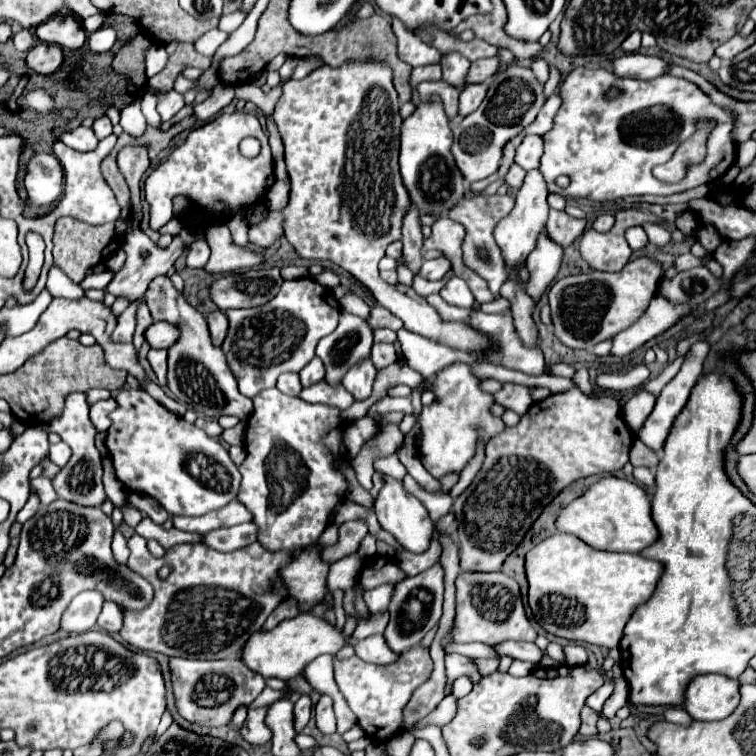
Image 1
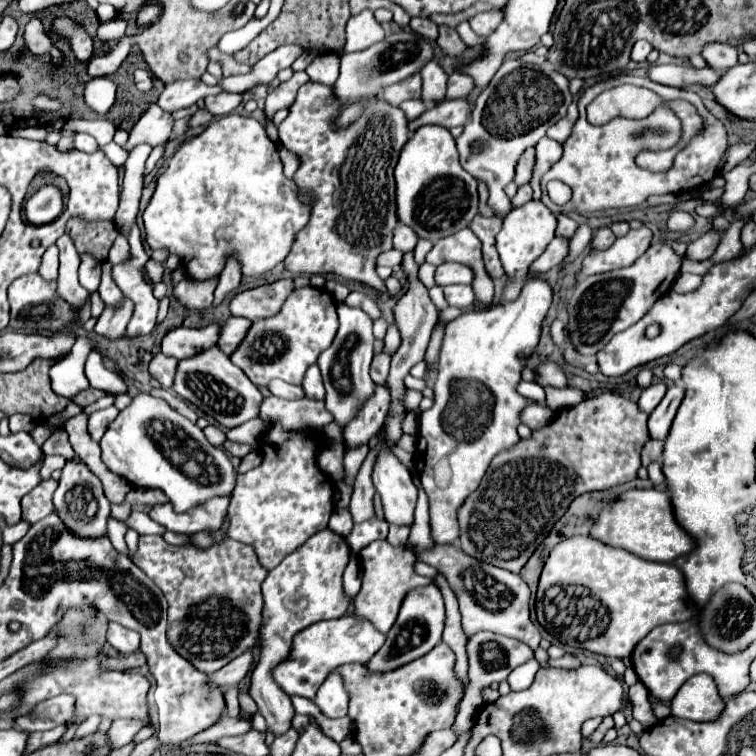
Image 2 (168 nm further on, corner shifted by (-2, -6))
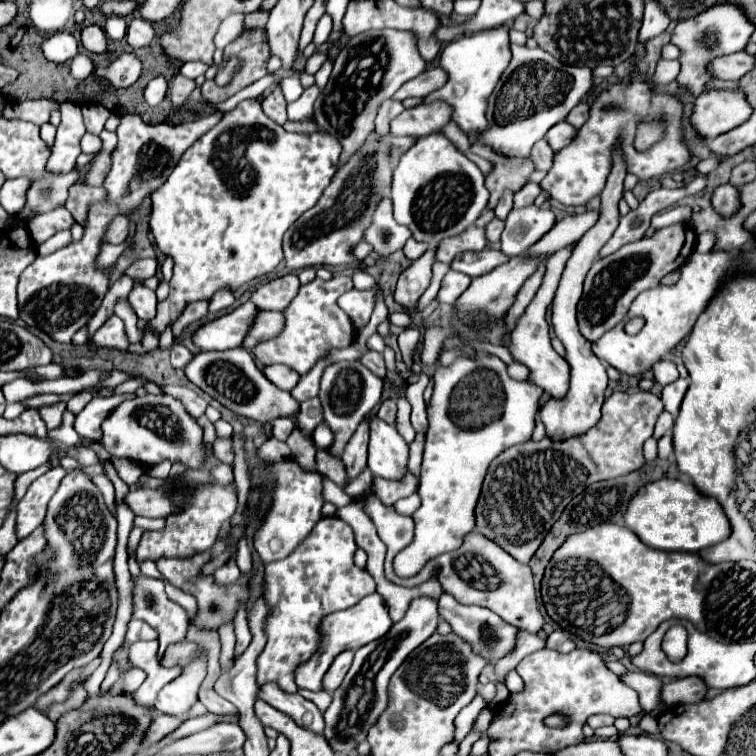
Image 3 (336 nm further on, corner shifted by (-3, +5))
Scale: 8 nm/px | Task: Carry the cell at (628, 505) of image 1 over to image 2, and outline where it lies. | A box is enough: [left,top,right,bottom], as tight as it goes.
[591,489,695,563]

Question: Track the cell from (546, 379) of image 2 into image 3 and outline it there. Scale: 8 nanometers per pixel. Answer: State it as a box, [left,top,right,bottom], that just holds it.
[508,246,572,400]

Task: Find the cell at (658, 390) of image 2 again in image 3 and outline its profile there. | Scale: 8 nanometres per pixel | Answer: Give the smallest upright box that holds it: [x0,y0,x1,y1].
[652,360,678,386]

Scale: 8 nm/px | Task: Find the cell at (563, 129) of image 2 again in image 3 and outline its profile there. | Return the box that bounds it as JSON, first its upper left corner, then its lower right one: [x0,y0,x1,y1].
[566,102,590,128]

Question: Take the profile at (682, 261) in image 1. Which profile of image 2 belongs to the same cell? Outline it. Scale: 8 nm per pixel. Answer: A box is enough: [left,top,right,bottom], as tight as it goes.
[707,221,745,263]

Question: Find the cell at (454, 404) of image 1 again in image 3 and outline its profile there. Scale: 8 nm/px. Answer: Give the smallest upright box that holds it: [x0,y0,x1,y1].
[394,354,542,578]

